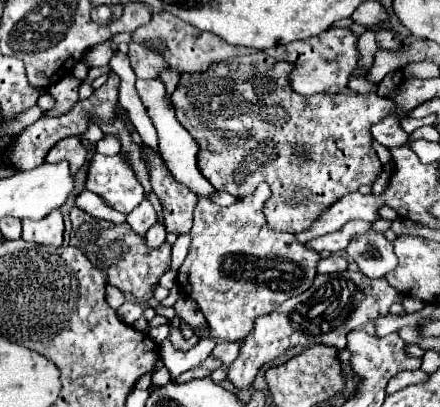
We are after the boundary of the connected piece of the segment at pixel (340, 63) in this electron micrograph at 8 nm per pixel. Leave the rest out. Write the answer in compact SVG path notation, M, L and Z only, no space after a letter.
M333 27L321 37L311 37L305 41L293 41L289 45L279 45L277 49L267 49L267 55L277 60L291 61L295 63L293 73L289 75L293 91L301 95L313 95L313 93L341 93L347 89L347 83L353 75L353 71L359 67L359 49L357 49L359 35L351 29L339 29Z

